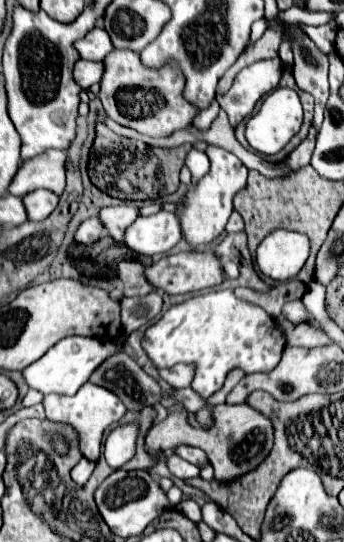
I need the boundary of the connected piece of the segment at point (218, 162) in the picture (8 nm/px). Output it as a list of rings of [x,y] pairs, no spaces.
[[[209,146],[207,156],[211,160],[211,170],[199,180],[197,188],[187,192],[187,196],[181,200],[177,208],[177,216],[181,218],[183,236],[193,246],[207,246],[213,238],[217,238],[225,230],[225,224],[231,216],[231,202],[225,202],[225,198],[229,194],[229,198],[233,200],[235,194],[245,186],[245,180],[247,180],[247,168],[235,154],[223,148]]]

